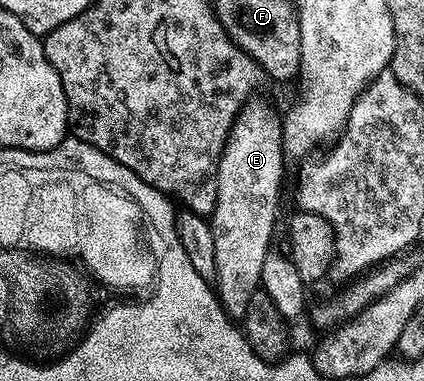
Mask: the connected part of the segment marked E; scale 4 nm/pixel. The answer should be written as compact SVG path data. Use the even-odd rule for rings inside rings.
M246 101L238 109L225 138L225 147L221 150L221 159L217 163L217 200L213 206L211 222L215 237L215 265L217 277L215 294L224 308L225 314L233 321L244 320L247 304L261 286L263 257L271 250L269 243L273 239L273 226L277 223L277 205L281 201L281 178L285 175L287 156L281 145L281 125L283 119L269 103Z

